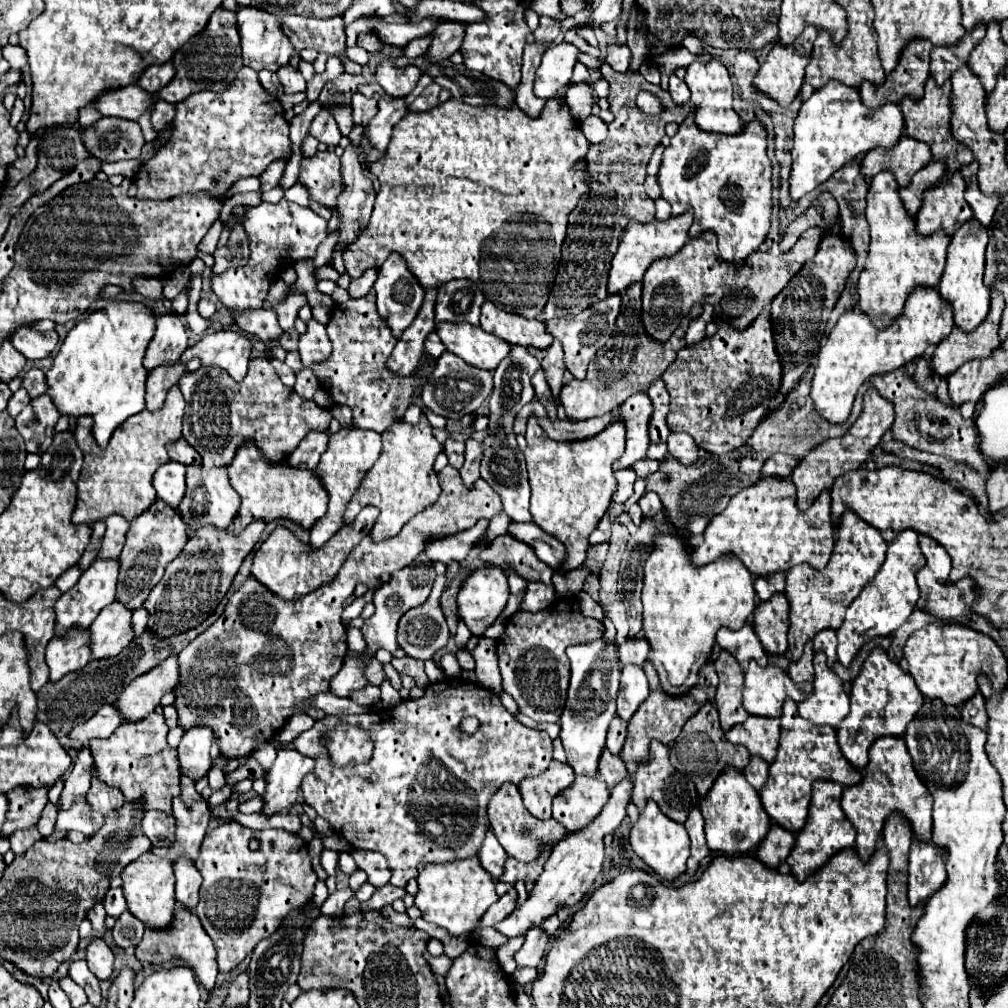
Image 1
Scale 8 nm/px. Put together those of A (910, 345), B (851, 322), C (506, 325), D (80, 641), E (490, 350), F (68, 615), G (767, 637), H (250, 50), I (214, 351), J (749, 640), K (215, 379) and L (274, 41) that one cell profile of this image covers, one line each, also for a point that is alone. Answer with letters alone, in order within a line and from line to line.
A B
C
D
E
F
G
H L
I
J
K

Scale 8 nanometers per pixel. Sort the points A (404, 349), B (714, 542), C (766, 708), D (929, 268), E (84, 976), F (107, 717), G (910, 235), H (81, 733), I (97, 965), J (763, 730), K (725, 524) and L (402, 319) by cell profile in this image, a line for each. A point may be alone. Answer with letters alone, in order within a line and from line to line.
A
B K
C
D G
E
F H
I
J
L

